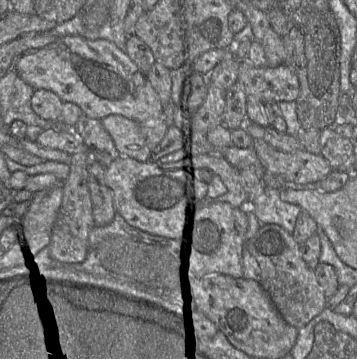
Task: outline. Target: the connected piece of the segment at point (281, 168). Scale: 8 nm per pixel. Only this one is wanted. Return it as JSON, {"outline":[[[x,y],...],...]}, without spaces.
{"outline":[[[262,138],[253,139],[252,147],[265,171],[285,182],[316,184],[333,171],[321,154],[312,154],[304,148],[294,152],[282,152]]]}

